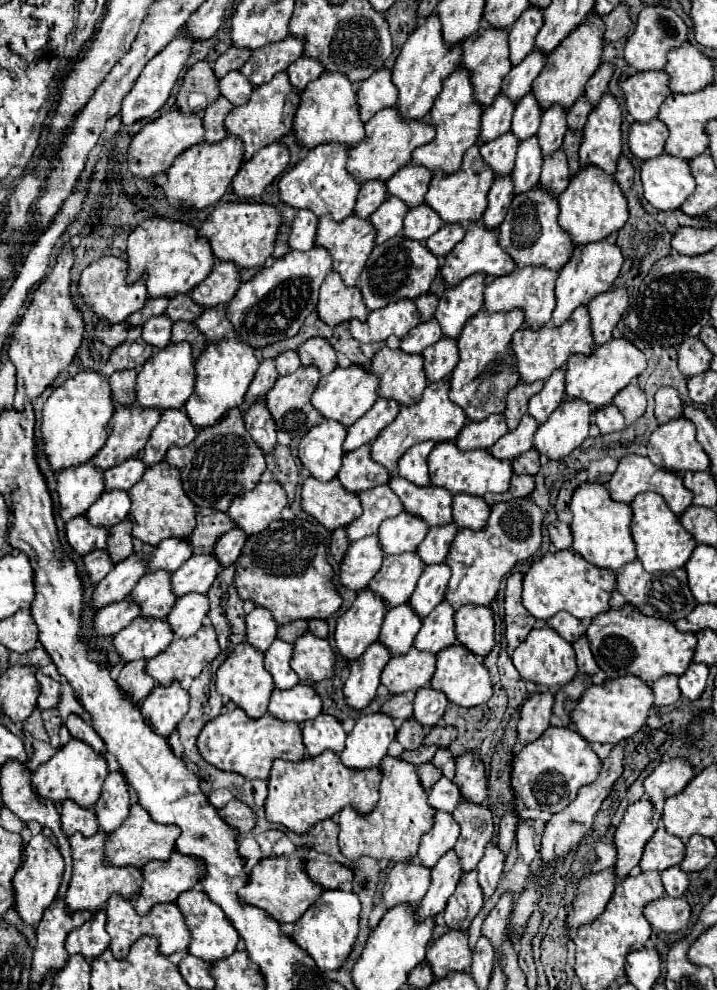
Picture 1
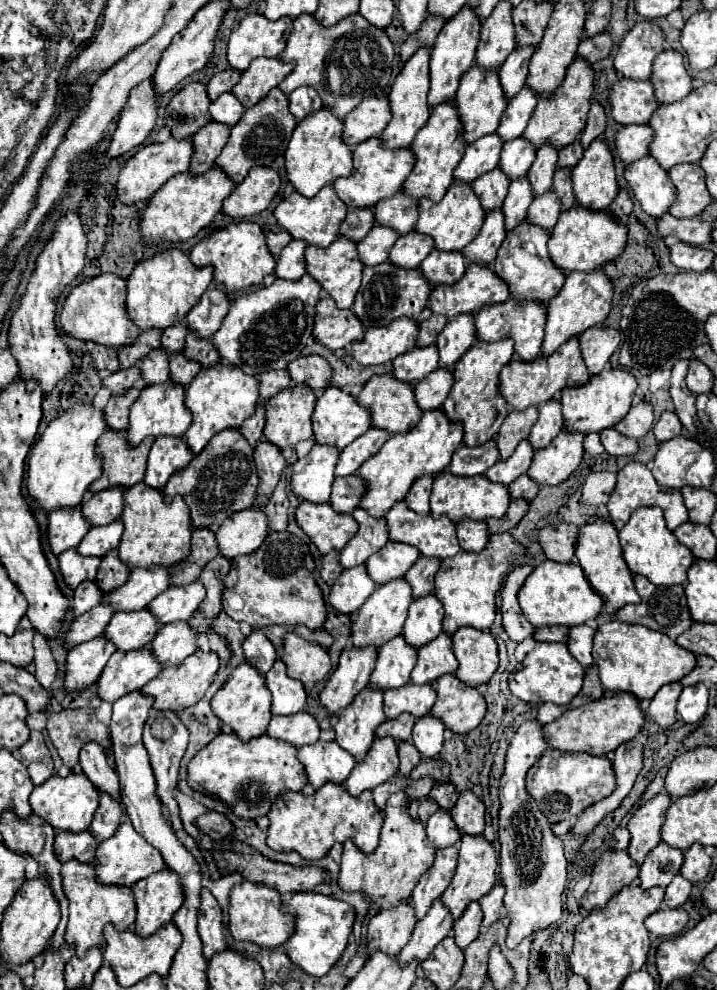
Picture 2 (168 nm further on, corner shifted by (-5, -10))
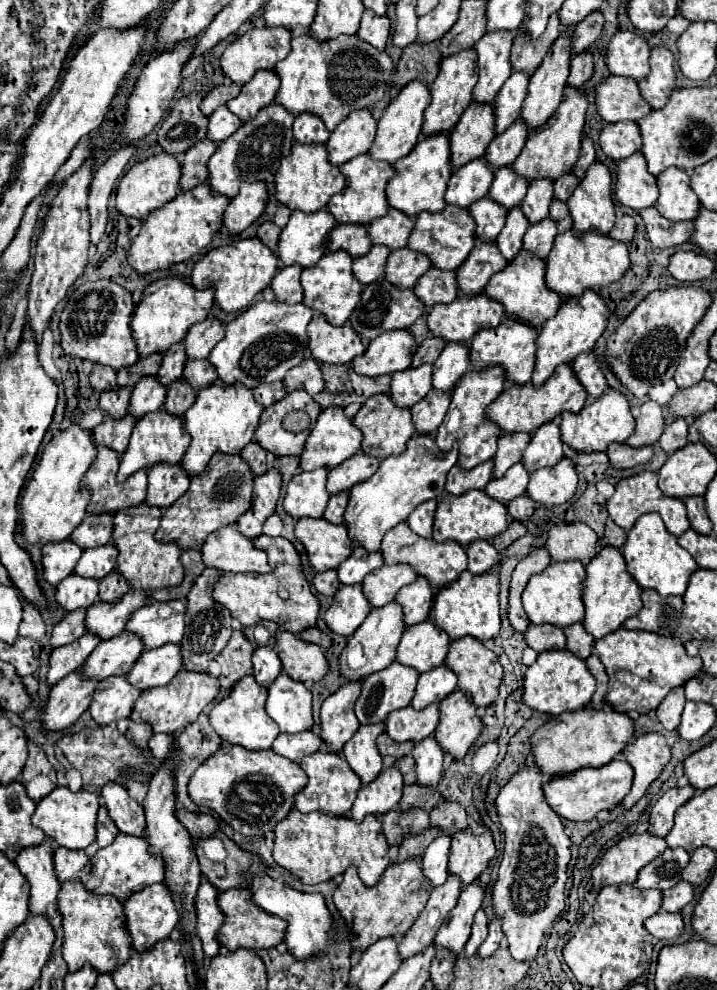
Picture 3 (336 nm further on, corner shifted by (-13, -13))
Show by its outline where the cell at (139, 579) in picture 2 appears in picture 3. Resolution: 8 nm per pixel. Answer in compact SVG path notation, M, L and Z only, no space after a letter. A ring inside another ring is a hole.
M127 591L119 603L103 603L97 599L87 609L87 631L97 633L101 639L111 639L123 633L131 613L147 605L149 597L149 591Z

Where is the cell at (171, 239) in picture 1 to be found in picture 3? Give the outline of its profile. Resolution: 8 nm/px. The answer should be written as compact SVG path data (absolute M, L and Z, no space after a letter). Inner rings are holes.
M167 275L149 283L143 291L143 299L137 305L131 321L131 331L137 343L139 357L147 357L155 351L167 351L173 343L185 339L193 323L203 321L213 305L215 291L203 289L197 291L193 285L185 283L183 275Z

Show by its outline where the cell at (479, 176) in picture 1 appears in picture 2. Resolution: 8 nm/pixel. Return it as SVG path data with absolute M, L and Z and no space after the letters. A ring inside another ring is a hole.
M453 182L439 204L431 200L419 200L419 220L413 230L425 236L431 236L435 242L435 250L459 252L479 234L483 220L485 220L483 208L479 208L479 200L475 200L475 192L471 192L471 184Z

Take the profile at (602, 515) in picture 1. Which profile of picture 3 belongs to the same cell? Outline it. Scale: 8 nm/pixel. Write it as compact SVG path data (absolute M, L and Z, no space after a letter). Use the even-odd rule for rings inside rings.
M603 547L595 559L587 565L587 583L583 589L585 601L585 629L595 637L601 639L613 631L617 631L627 617L633 617L641 611L641 587L635 583L635 577L627 571L627 565L621 557L617 547Z

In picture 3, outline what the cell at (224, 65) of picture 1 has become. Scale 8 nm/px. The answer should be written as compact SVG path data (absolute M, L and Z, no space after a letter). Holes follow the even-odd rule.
M227 83L227 85L217 85L201 103L201 111L205 115L211 115L219 105L225 105L229 99L237 97L241 93L241 85L237 83Z

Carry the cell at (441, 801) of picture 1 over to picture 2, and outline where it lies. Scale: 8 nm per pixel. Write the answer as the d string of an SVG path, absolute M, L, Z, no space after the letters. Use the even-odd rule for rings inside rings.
M435 812L427 824L425 824L425 832L427 832L427 844L435 850L453 846L459 842L459 832L455 832L455 828L451 828L451 816L449 812Z

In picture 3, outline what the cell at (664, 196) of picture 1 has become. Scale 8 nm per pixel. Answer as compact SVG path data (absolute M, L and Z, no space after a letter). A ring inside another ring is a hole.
M635 153L617 165L615 199L619 203L641 211L643 207L655 207L657 197L657 177L647 171L647 161L641 153Z

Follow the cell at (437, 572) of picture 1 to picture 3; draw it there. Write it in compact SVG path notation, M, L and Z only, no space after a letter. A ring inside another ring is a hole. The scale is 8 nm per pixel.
M425 619L423 623L405 629L397 649L397 661L415 667L419 673L429 671L445 661L449 643L451 641L447 635L443 635L443 631L439 631L431 619Z

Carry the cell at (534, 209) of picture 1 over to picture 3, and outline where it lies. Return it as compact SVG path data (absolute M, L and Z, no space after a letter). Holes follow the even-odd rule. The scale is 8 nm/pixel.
M521 249L519 255L515 255L515 259L503 271L491 277L491 281L485 287L485 293L501 301L505 305L507 315L511 317L517 315L517 319L523 319L523 323L531 327L541 327L547 319L551 319L557 313L561 305L559 295L555 295L555 291L547 291L547 283L543 283L545 267L547 267L545 259L535 257L533 253L527 253L525 249Z

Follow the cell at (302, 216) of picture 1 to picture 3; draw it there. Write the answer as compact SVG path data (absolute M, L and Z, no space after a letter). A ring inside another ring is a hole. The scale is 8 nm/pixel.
M281 267L271 281L275 299L285 303L297 303L303 299L303 287L299 283L303 267Z

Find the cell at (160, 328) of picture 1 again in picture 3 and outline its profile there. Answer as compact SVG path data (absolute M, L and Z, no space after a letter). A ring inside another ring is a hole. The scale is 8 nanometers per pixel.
M147 375L147 379L141 379L133 389L131 407L129 407L131 415L139 419L145 413L161 409L165 403L165 395L167 395L167 387L159 383L157 375Z

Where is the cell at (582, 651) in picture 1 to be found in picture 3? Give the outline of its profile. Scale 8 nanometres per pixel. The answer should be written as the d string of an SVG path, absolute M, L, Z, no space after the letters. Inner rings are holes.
M581 623L569 625L563 631L567 635L567 649L585 661L593 649L593 641L595 641L593 635L589 635Z

